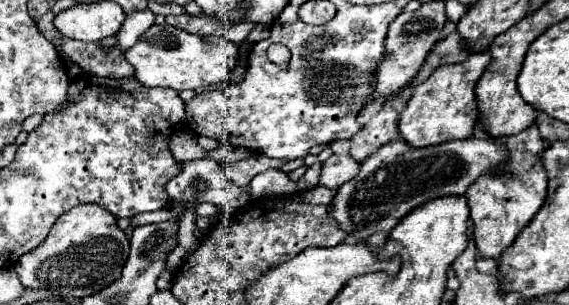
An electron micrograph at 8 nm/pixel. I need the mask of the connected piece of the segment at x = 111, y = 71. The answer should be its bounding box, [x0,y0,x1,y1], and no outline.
[63,39,133,77]

